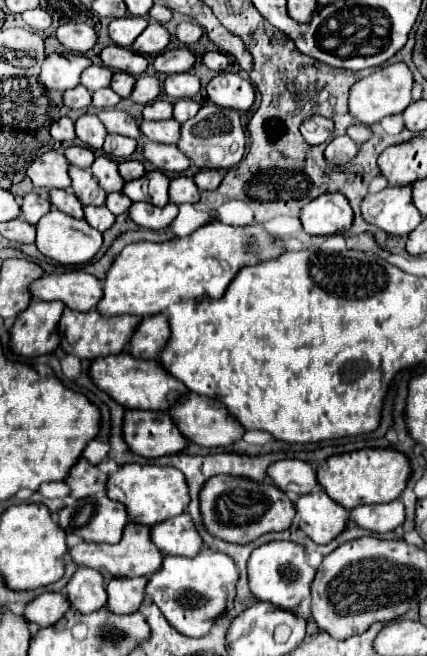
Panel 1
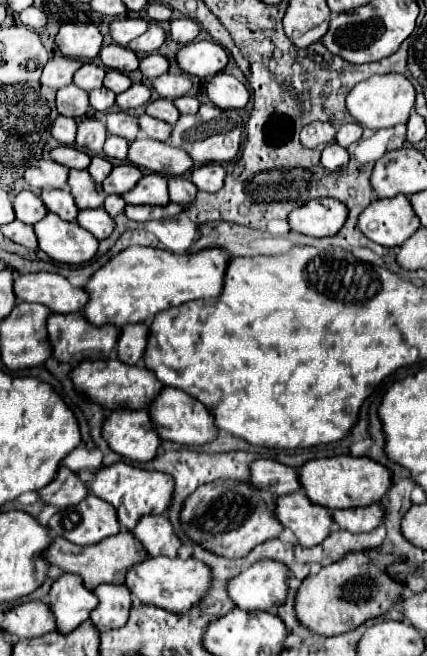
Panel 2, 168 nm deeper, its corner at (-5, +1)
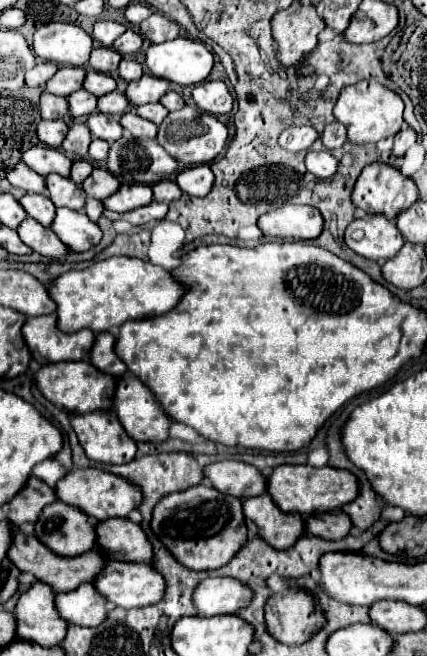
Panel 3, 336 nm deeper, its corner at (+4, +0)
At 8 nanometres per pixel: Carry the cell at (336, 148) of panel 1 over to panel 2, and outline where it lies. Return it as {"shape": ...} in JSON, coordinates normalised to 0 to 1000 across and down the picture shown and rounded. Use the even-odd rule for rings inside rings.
{"shape":[[[775,218],[756,227],[752,233],[752,248],[761,252],[761,258],[770,261],[799,261],[813,255],[817,248],[817,230],[789,218]]]}

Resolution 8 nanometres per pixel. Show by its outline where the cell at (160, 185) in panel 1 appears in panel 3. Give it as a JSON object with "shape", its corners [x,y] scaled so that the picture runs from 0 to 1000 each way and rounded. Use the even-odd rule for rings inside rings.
{"shape":[[[286,280],[258,302],[244,305],[244,317],[262,323],[300,323],[356,308],[356,290],[342,280]]]}

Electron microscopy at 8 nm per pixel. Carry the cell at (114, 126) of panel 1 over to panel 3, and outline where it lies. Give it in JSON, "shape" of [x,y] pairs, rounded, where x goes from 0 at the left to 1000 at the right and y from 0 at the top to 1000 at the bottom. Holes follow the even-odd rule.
{"shape":[[[234,171],[211,174],[206,183],[201,183],[201,192],[211,195],[215,210],[234,210],[234,213],[248,213],[258,220],[272,216],[286,207],[286,192],[281,192],[276,180],[248,177],[248,174],[234,174]]]}

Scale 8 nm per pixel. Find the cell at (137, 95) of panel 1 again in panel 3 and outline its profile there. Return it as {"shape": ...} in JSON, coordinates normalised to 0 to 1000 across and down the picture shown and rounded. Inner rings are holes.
{"shape":[[[258,140],[248,146],[234,146],[230,149],[230,171],[239,174],[286,174],[295,168],[300,155],[295,155],[295,146],[281,143],[281,140]]]}

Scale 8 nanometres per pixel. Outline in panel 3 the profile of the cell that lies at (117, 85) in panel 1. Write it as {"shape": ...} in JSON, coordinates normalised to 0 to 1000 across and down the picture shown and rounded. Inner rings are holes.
{"shape":[[[211,107],[197,119],[197,134],[220,146],[244,146],[272,137],[272,122],[258,113],[230,113],[225,107]]]}

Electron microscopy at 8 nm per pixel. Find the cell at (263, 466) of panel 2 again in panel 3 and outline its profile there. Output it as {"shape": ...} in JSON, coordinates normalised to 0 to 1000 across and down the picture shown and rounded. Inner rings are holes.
{"shape":[[[557,701],[487,707],[473,720],[478,732],[487,732],[511,750],[562,762],[623,750],[623,729],[595,710]]]}

